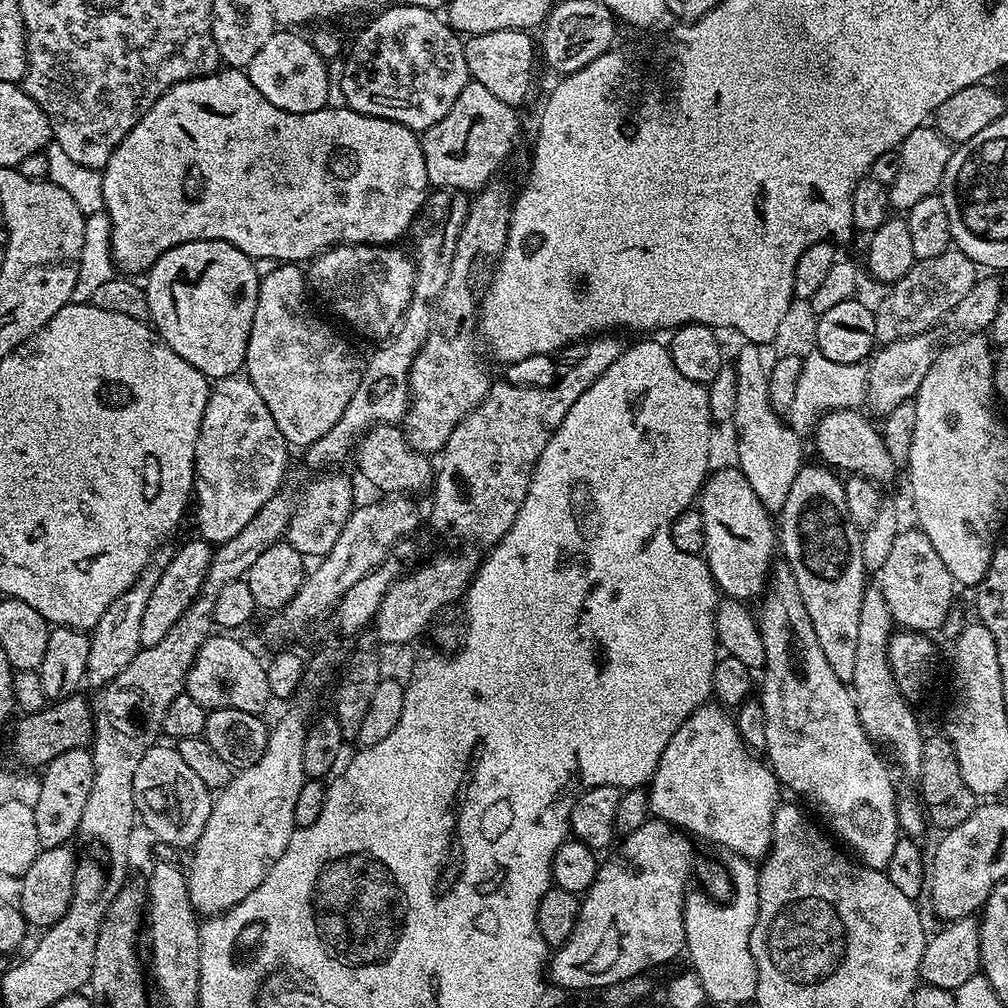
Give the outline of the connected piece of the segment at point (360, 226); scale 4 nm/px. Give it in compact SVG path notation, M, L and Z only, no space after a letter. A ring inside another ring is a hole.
M225 67L209 76L199 76L170 86L170 90L166 90L166 94L162 94L162 98L158 98L150 110L146 110L138 126L134 126L134 130L130 130L130 134L118 142L102 173L102 194L105 195L103 211L108 213L112 223L112 263L124 274L147 273L163 252L191 240L225 240L248 256L274 258L277 262L308 262L333 244L392 246L399 241L396 239L403 232L405 235L411 229L412 221L424 207L424 200L430 191L420 136L411 128L377 116L367 116L350 107L325 106L313 112L287 112L274 106L270 98L259 92L258 86L250 82L247 71L233 67Z

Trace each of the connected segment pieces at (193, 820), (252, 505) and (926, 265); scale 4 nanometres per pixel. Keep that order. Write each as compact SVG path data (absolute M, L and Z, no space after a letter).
M160 747L146 750L146 758L138 762L138 770L134 774L136 810L142 824L152 831L155 841L173 850L188 850L196 845L202 830L206 830L206 818L210 818L214 796L202 778L198 778L198 774L194 774L194 770L182 762L175 747Z
M228 376L209 391L195 442L194 502L199 537L212 545L234 538L283 487L289 445L246 376Z
M950 246L935 258L922 258L915 260L908 273L901 280L887 289L884 301L875 305L874 334L881 345L890 344L898 339L908 339L911 336L922 335L933 331L943 321L954 306L970 293L978 279L978 266L966 253L955 246Z

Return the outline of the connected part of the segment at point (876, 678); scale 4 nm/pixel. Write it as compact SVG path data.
M879 586L865 587L862 594L862 614L858 614L858 647L856 647L854 661L854 678L850 681L850 691L852 699L856 701L858 718L864 727L864 733L868 739L877 745L886 747L892 751L892 756L912 774L919 773L920 759L922 758L922 746L924 736L920 728L916 725L916 716L911 712L909 701L905 700L904 695L898 690L894 682L894 674L890 670L888 661L888 643L894 631L894 621L890 614L890 606L886 606L886 598L882 598L882 590Z

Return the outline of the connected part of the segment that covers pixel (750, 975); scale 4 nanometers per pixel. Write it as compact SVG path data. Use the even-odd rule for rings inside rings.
M732 856L729 861L726 867L734 889L730 902L717 902L703 890L689 891L684 902L684 930L688 934L696 932L694 971L705 988L707 999L716 1004L744 1004L756 999L758 974L754 954L750 954L750 930L754 930L758 918L760 874L757 865L742 856Z

